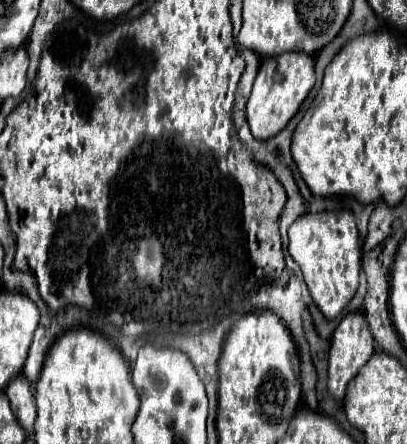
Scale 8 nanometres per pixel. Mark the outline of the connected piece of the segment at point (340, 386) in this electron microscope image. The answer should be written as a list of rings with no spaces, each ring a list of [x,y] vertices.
[[[360,312],[346,314],[342,322],[338,324],[334,336],[332,336],[332,348],[330,348],[330,362],[328,362],[328,392],[338,402],[344,400],[348,382],[358,374],[358,370],[368,362],[368,358],[374,354],[374,336],[366,324],[366,318]]]

